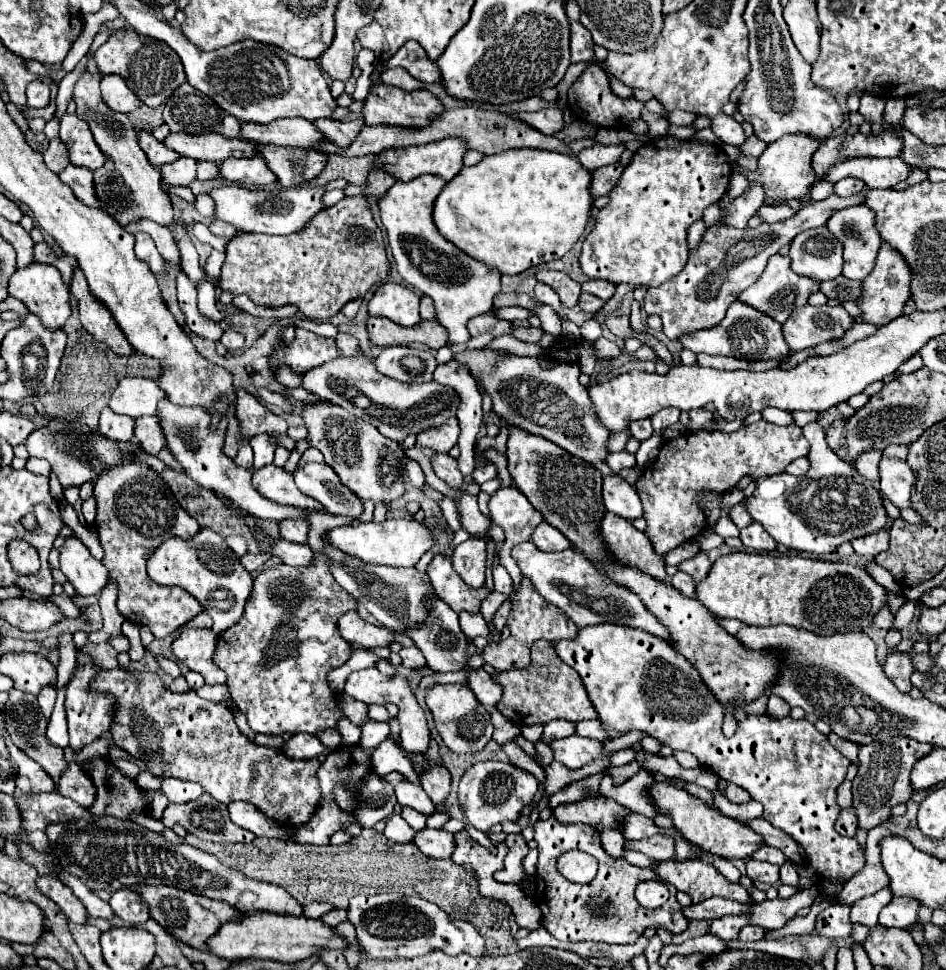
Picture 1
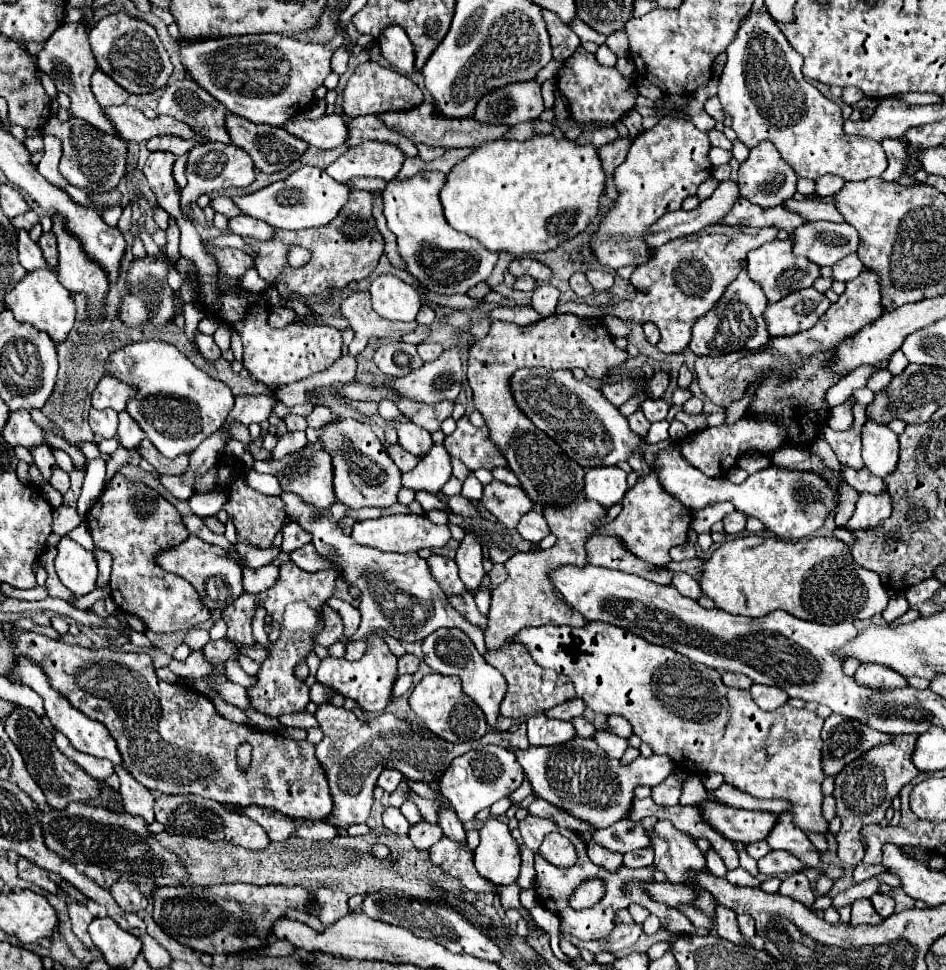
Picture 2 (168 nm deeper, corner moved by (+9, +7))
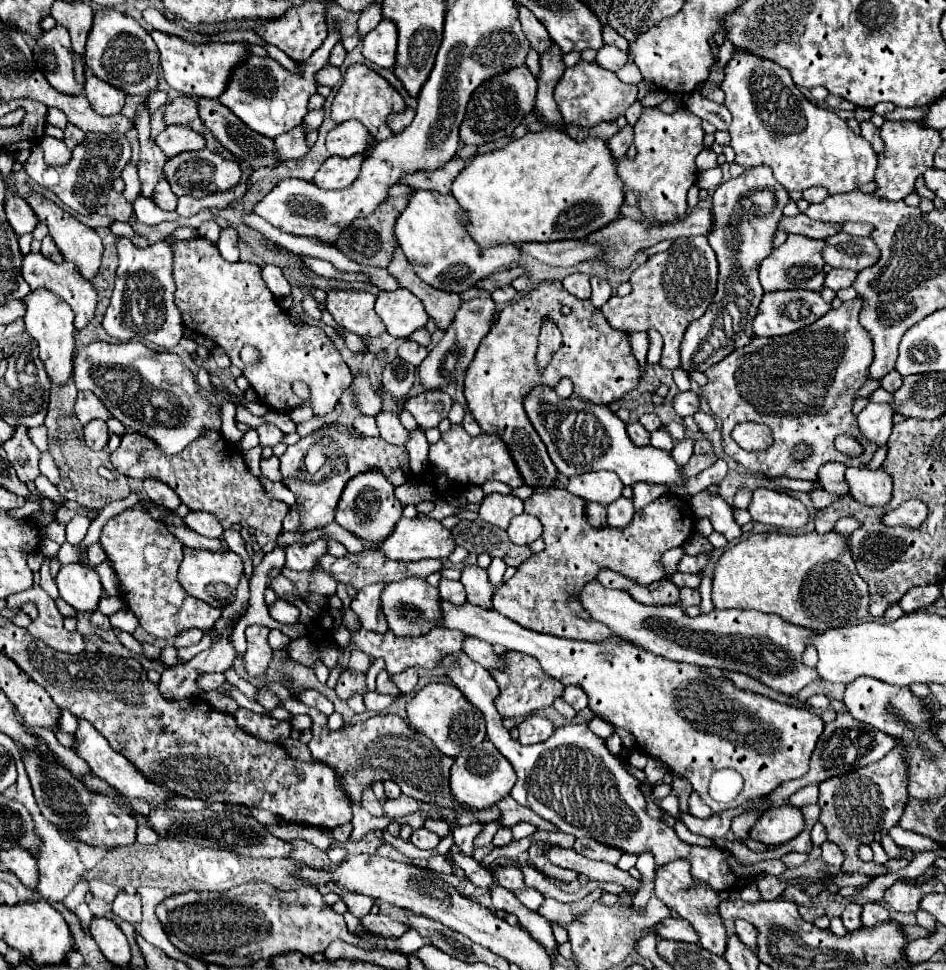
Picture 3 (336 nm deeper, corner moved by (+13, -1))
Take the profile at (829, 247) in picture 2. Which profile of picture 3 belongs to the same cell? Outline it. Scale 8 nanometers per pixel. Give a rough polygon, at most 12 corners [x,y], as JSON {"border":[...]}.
{"border":[[871,237],[825,239],[825,263],[863,271],[879,261]]}

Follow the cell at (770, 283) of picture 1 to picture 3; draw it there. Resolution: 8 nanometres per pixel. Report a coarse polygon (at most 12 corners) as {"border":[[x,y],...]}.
{"border":[[789,239],[761,261],[773,289],[823,289],[825,241]]}

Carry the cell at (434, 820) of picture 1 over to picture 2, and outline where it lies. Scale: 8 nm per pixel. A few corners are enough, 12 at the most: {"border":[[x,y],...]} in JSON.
{"border":[[403,803],[401,813],[411,825],[423,821],[413,803]]}

